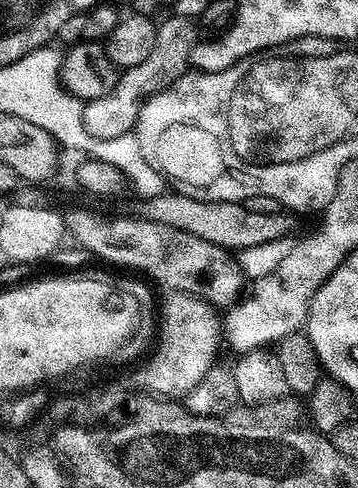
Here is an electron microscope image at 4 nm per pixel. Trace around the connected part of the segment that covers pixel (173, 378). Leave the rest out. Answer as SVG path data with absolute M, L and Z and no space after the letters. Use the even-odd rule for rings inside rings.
M173 294L168 297L170 300L165 304L165 318L160 321L160 328L165 332L164 343L161 351L157 353L156 359L149 364L148 371L145 372L145 384L152 385L160 392L189 392L191 386L207 374L209 368L214 367L217 356L217 347L222 347L223 330L219 325L219 316L216 316L214 309L206 304L204 300L197 299L196 296L182 296Z

